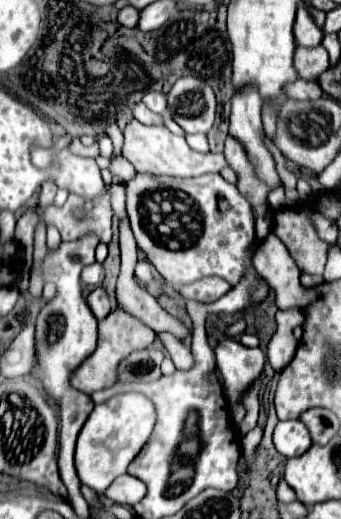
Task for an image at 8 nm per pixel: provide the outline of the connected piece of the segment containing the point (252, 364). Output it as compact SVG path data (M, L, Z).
M230 338L224 340L224 348L216 348L216 366L222 376L228 404L240 402L242 394L258 380L264 370L266 354L260 348L246 348Z

